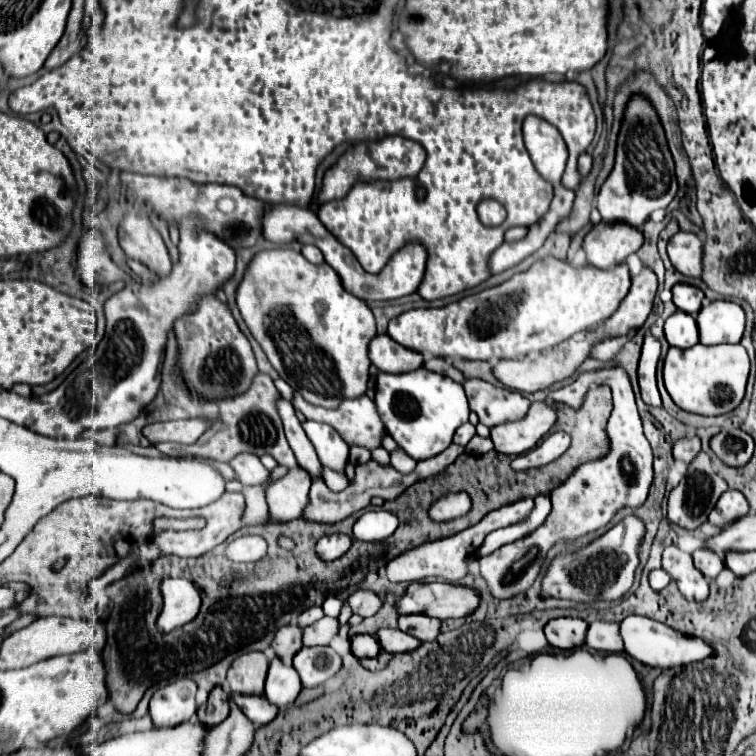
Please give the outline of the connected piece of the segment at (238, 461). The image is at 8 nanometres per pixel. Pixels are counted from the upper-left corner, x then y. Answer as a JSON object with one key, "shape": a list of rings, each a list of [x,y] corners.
{"shape":[[[238,454],[230,460],[230,466],[238,472],[240,482],[244,484],[262,484],[270,476],[270,472],[262,466],[260,458],[254,454]]]}

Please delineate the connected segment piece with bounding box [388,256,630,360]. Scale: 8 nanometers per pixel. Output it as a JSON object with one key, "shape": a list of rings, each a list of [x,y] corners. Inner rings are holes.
{"shape":[[[548,256],[534,262],[526,272],[482,290],[480,296],[466,296],[444,308],[408,310],[390,320],[388,336],[420,354],[466,360],[516,360],[530,352],[548,350],[560,340],[604,322],[618,310],[628,290],[630,274],[626,264],[618,264],[614,270],[598,270],[594,266],[574,268],[564,260]],[[476,314],[480,314],[480,326],[472,324]]]}

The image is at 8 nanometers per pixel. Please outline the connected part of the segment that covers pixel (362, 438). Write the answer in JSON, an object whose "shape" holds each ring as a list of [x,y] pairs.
{"shape":[[[294,396],[292,404],[308,418],[330,424],[346,444],[350,446],[364,446],[374,450],[382,446],[382,438],[386,436],[386,428],[378,418],[378,410],[374,400],[368,396],[354,398],[342,402],[338,410],[322,410],[320,406],[310,406],[302,396]]]}

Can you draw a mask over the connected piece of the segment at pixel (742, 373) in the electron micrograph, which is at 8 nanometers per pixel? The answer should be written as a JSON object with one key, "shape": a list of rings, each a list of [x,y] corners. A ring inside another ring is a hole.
{"shape":[[[718,344],[680,350],[670,348],[664,358],[664,386],[674,404],[686,412],[702,416],[720,416],[732,412],[744,398],[750,358],[742,344]]]}

